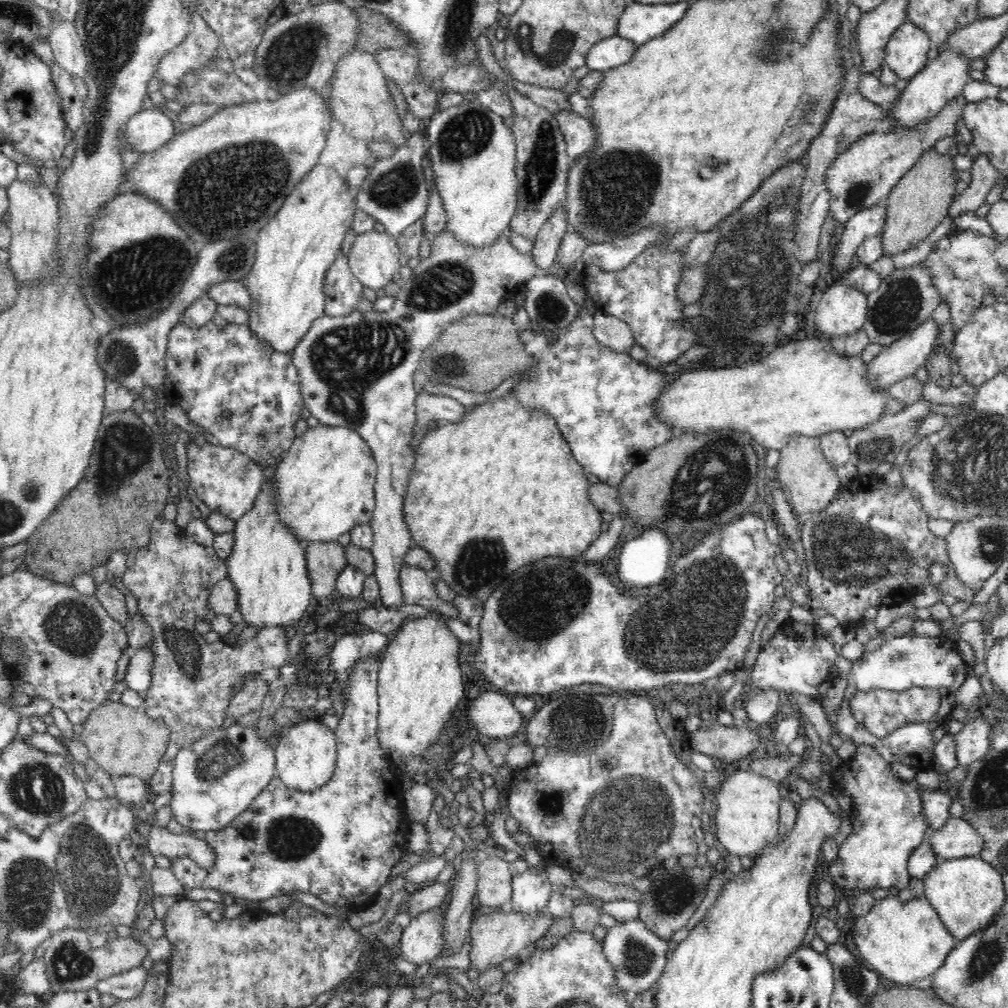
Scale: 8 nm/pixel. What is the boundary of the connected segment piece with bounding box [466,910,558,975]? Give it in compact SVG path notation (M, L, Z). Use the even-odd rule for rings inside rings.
M501 910L492 914L474 912L470 918L468 934L466 934L470 936L469 969L475 970L481 975L491 967L500 967L505 960L516 957L522 948L526 948L529 944L534 943L534 940L538 940L556 919L558 918L546 911L531 915L514 911L506 914Z

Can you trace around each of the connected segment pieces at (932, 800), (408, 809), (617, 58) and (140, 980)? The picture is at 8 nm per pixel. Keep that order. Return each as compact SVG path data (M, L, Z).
M936 789L922 792L920 799L922 799L922 817L928 823L925 838L929 838L950 818L948 810L950 810L950 802L952 802L954 796L953 793Z
M416 783L403 793L403 813L409 822L424 824L432 811L435 788L426 783Z
M612 36L600 40L589 49L585 65L590 71L608 71L610 68L627 64L637 48L638 46L635 46L630 40Z
M135 966L127 972L110 976L100 983L101 994L108 993L118 1000L131 1000L143 992L150 973L144 966Z

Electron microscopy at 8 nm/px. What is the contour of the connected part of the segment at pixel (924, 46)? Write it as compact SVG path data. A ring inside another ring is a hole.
M906 21L893 33L885 49L886 64L899 79L911 80L926 67L930 40L923 29Z

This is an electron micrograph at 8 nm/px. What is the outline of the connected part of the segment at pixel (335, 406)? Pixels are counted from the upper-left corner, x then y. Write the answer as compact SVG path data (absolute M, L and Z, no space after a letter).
M442 231L432 241L429 256L421 258L420 262L418 262L414 268L411 268L410 279L406 280L408 281L408 284L406 284L406 286L402 286L402 288L400 288L400 292L398 292L398 294L396 293L392 308L389 311L377 312L372 310L366 313L360 313L356 310L348 316L339 317L331 317L324 314L312 323L310 330L296 345L292 354L290 354L292 357L292 363L294 363L296 371L298 371L298 377L300 377L300 395L302 395L302 399L304 399L305 415L315 417L320 425L326 425L329 427L346 427L350 430L356 431L356 433L364 439L364 442L368 443L368 446L374 455L377 464L377 477L375 481L375 510L370 523L373 529L374 542L370 550L373 558L375 559L375 572L373 574L376 577L379 586L379 598L382 601L382 606L385 606L386 608L398 608L405 604L400 588L399 574L404 566L403 559L406 557L409 548L413 546L412 536L410 535L408 526L406 525L404 519L403 505L405 489L407 488L409 482L408 476L410 476L410 472L412 472L412 468L414 468L415 452L412 451L412 448L410 448L410 442L414 440L412 428L414 428L414 422L416 422L415 408L419 395L414 389L414 372L416 372L416 368L418 368L418 364L420 364L420 356L422 356L422 352L424 352L424 350L426 350L432 342L436 342L436 340L438 340L442 326L446 326L446 324L450 324L452 320L458 320L459 318L462 318L462 316L491 315L496 313L497 308L504 301L511 300L528 280L535 278L535 276L539 273L540 270L534 267L534 263L532 263L532 257L530 257L530 255L520 254L520 252L517 252L516 249L514 249L514 246L510 243L510 234L508 234L508 232L504 232L504 236L499 236L491 247L476 249L476 247L462 245L460 241L456 241L456 239L454 239L454 235L452 235L452 233Z

